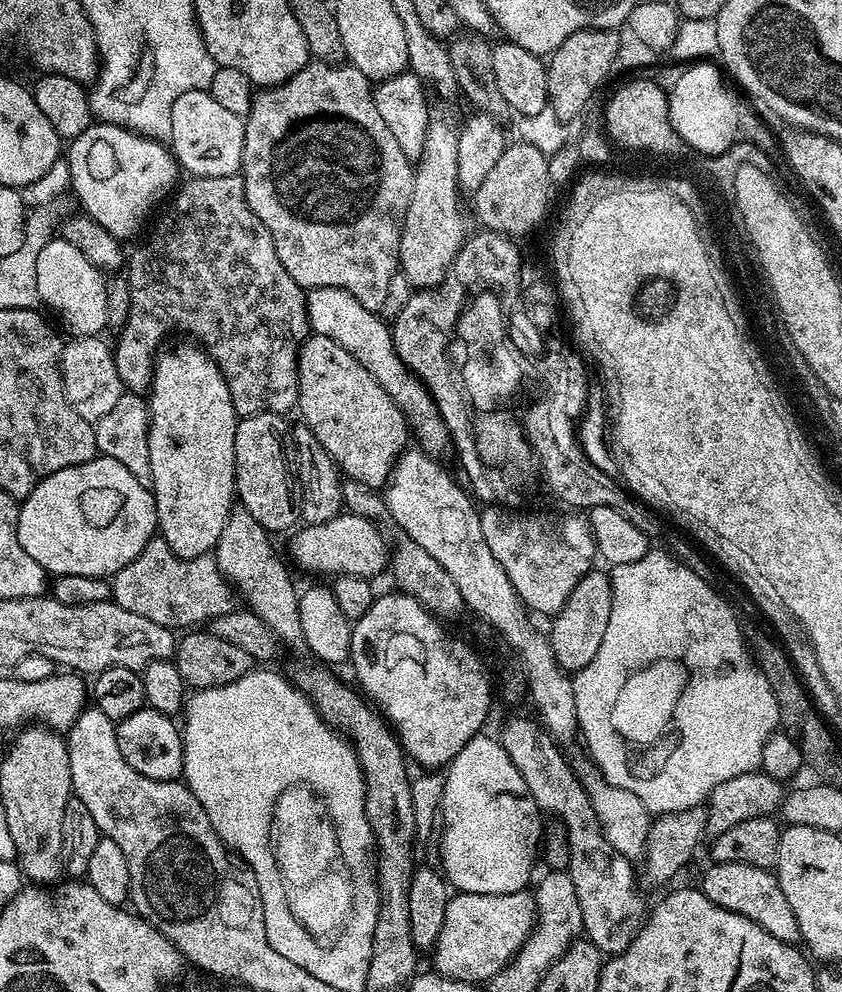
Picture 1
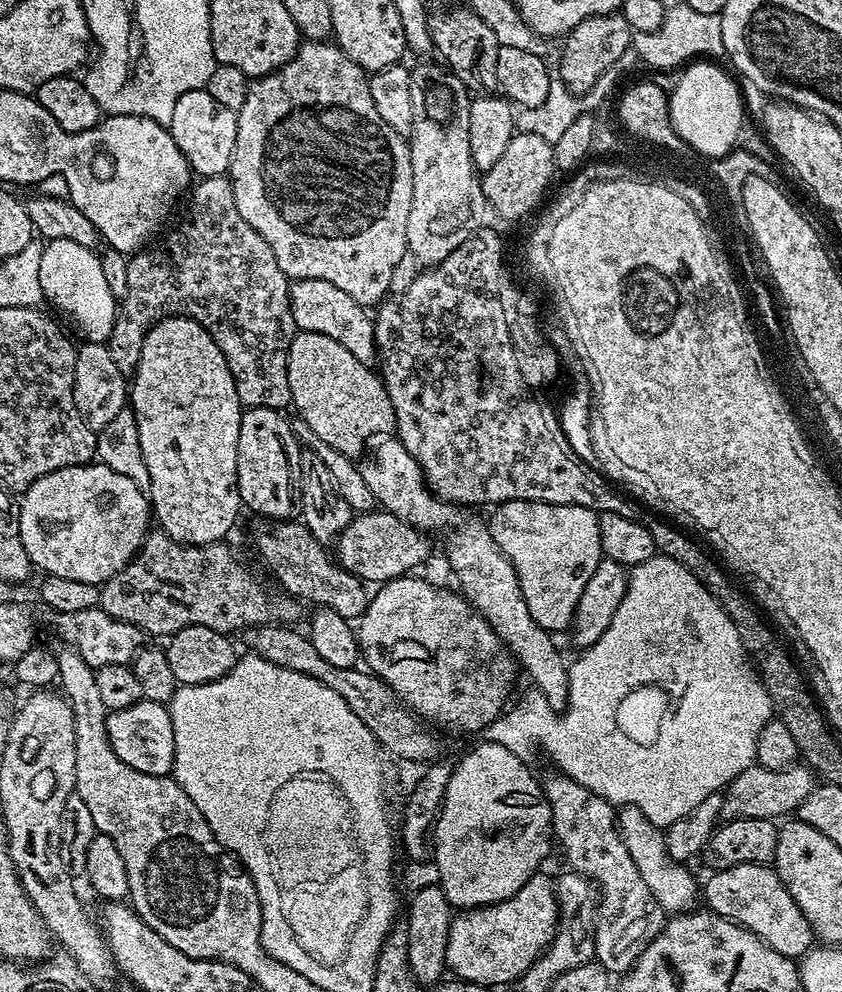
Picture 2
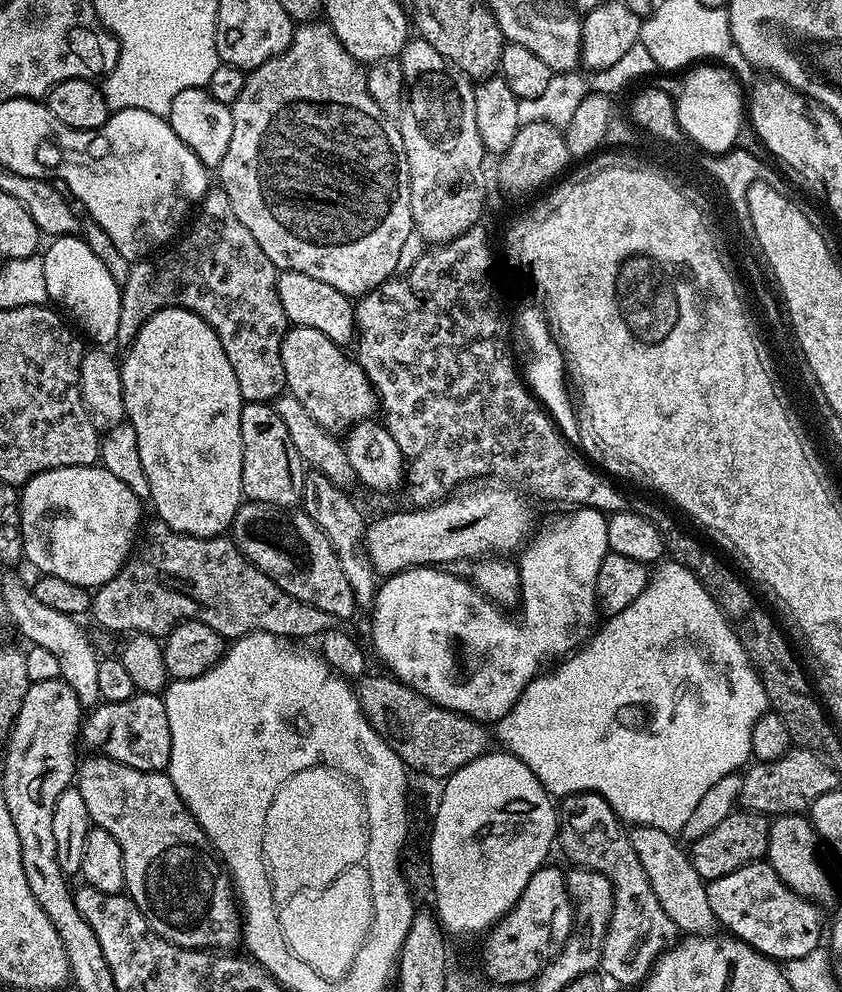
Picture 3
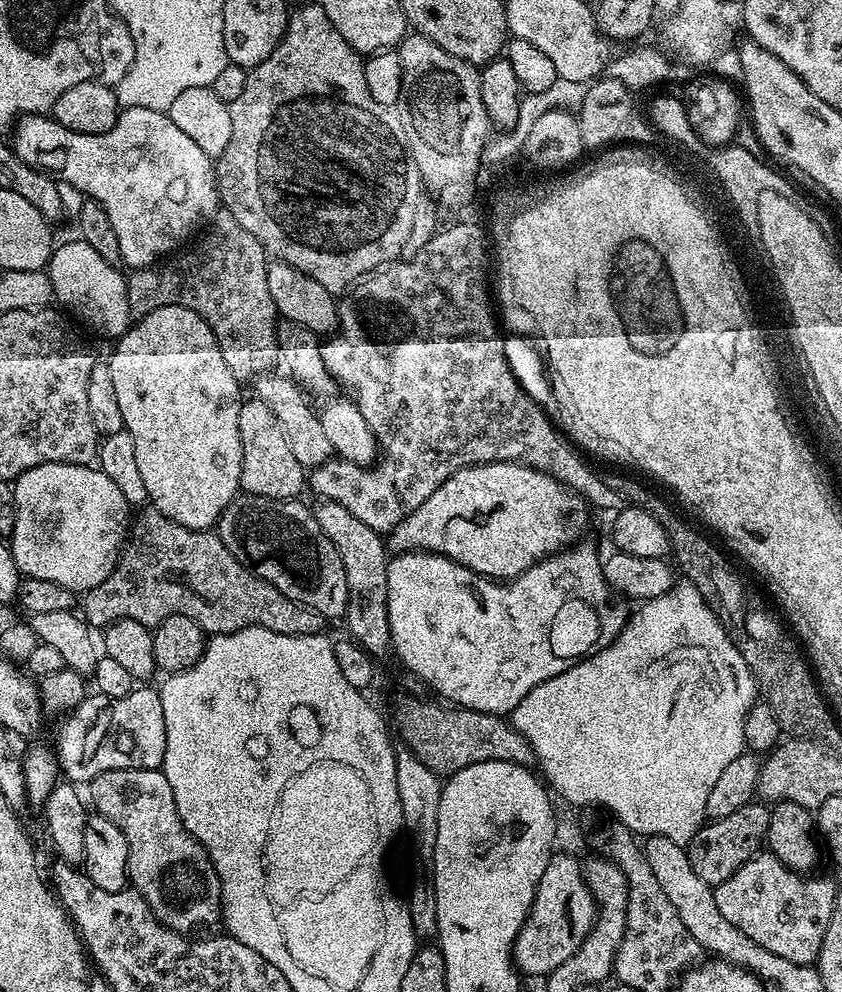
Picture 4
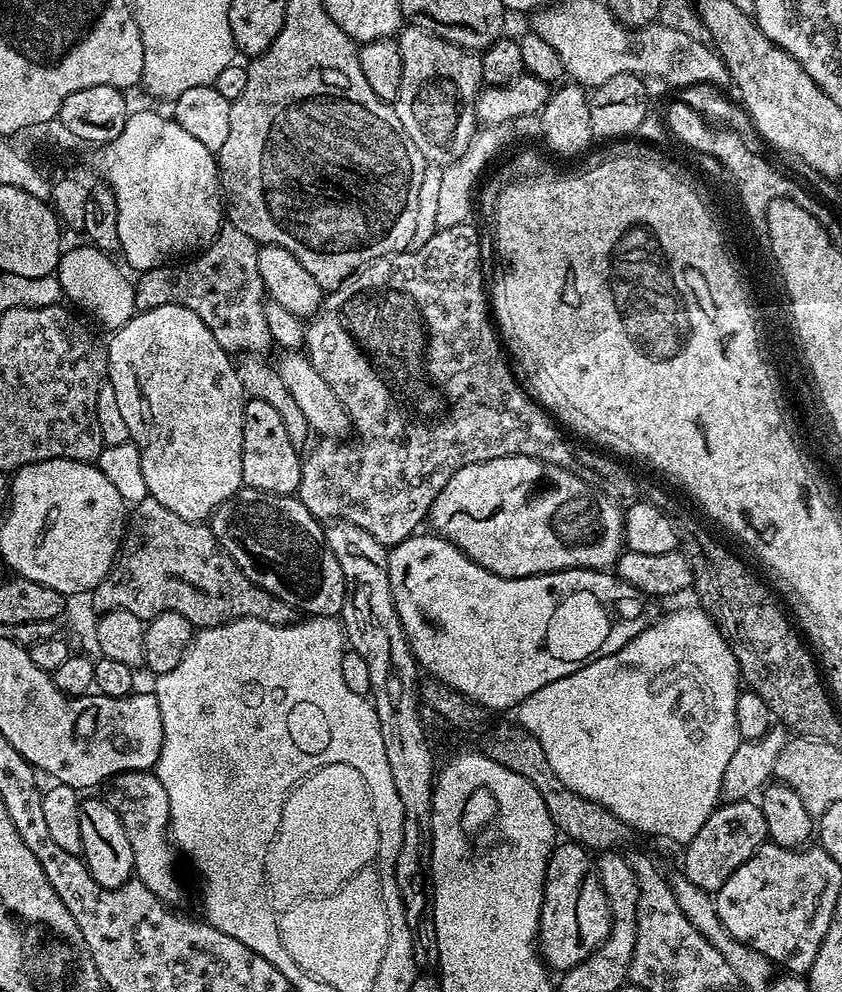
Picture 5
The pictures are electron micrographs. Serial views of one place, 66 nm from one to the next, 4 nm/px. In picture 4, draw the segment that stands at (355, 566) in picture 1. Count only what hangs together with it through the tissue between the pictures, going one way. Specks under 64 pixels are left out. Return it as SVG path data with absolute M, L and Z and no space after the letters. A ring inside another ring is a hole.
M498 460L494 464L472 464L468 468L459 468L453 476L446 478L446 482L442 482L442 486L438 486L438 490L434 490L434 494L430 494L430 498L426 498L426 502L422 502L422 506L414 510L414 514L410 514L398 527L392 529L386 544L396 554L419 551L436 552L439 556L445 556L474 570L480 576L489 577L497 582L507 582L521 576L525 570L532 568L539 560L545 560L547 556L553 556L554 553L562 552L577 543L583 537L580 535L588 528L588 512L590 513L588 501L583 500L576 492L571 492L565 484L558 482L550 474L540 472L536 468L527 468L524 464L514 464L506 460Z

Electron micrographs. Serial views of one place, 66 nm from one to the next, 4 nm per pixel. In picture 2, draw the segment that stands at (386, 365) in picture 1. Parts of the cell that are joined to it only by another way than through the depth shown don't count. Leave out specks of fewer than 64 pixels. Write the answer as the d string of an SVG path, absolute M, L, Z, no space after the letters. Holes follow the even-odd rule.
M318 278L291 281L288 289L290 306L294 314L294 322L301 332L326 334L326 338L334 338L334 342L346 346L358 362L371 365L377 359L376 325L369 309L363 304L354 302L350 294L338 290L330 282L322 282Z

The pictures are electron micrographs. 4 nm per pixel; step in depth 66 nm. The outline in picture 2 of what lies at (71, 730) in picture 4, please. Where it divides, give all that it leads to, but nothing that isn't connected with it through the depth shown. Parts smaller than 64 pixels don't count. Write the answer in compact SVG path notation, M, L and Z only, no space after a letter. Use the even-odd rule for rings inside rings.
M142 699L134 702L134 706L109 712L104 725L114 754L118 754L126 766L134 766L134 770L142 770L142 774L167 776L171 773L174 762L174 726L165 705Z

